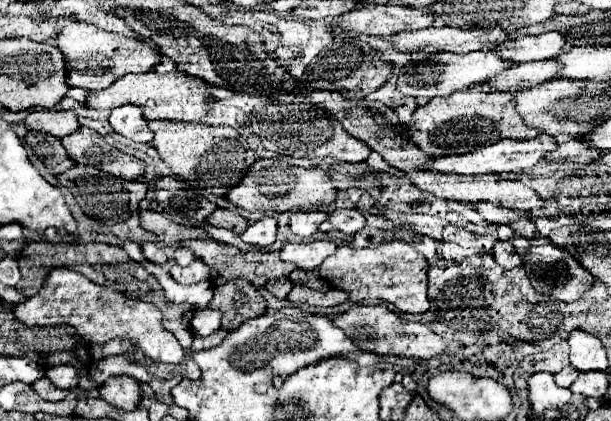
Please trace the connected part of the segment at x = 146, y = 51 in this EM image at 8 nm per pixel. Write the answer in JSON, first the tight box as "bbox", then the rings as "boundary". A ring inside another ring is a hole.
{"bbox":[54,23,160,91],"boundary":[[[68,23],[56,35],[54,45],[64,53],[64,59],[68,61],[68,85],[82,87],[88,91],[104,89],[126,73],[152,71],[158,65],[160,57],[156,47],[150,47],[146,41],[136,41],[118,33],[108,33],[90,23]]]}

